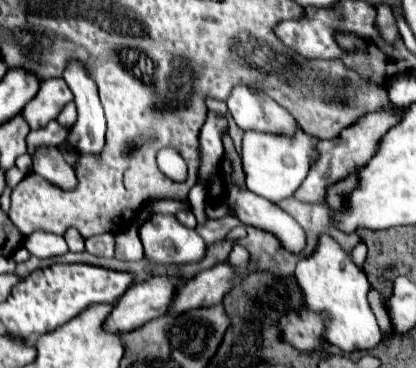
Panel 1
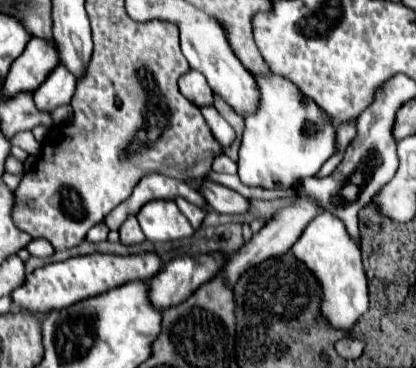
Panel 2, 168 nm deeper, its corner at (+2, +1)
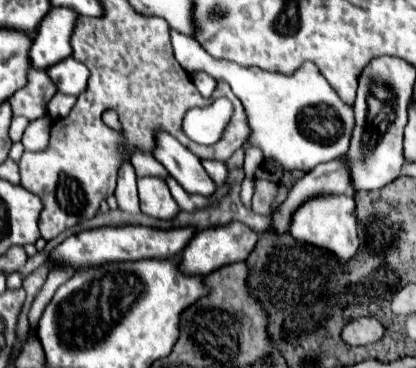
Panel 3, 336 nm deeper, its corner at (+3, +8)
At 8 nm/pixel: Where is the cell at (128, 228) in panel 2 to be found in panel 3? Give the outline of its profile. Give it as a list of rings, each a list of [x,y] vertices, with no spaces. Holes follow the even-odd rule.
[[[124,162],[118,174],[118,188],[114,192],[118,200],[118,208],[128,214],[140,214],[138,190],[136,190],[136,174],[130,162]]]

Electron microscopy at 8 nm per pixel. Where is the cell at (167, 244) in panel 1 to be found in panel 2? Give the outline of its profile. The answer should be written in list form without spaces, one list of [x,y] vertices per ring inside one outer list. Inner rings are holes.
[[[153,199],[137,215],[149,241],[175,241],[193,235],[193,227],[171,199]]]

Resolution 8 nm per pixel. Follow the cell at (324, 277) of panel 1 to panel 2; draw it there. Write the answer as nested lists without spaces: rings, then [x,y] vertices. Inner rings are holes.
[[[321,211],[321,215],[317,215],[305,227],[301,239],[297,239],[297,243],[291,247],[291,253],[297,255],[297,259],[301,259],[303,263],[307,263],[313,275],[317,275],[317,279],[321,281],[323,319],[337,329],[343,331],[351,329],[355,321],[369,309],[369,299],[367,299],[367,279],[361,265],[359,245],[351,239],[343,221],[331,215],[329,211]]]

